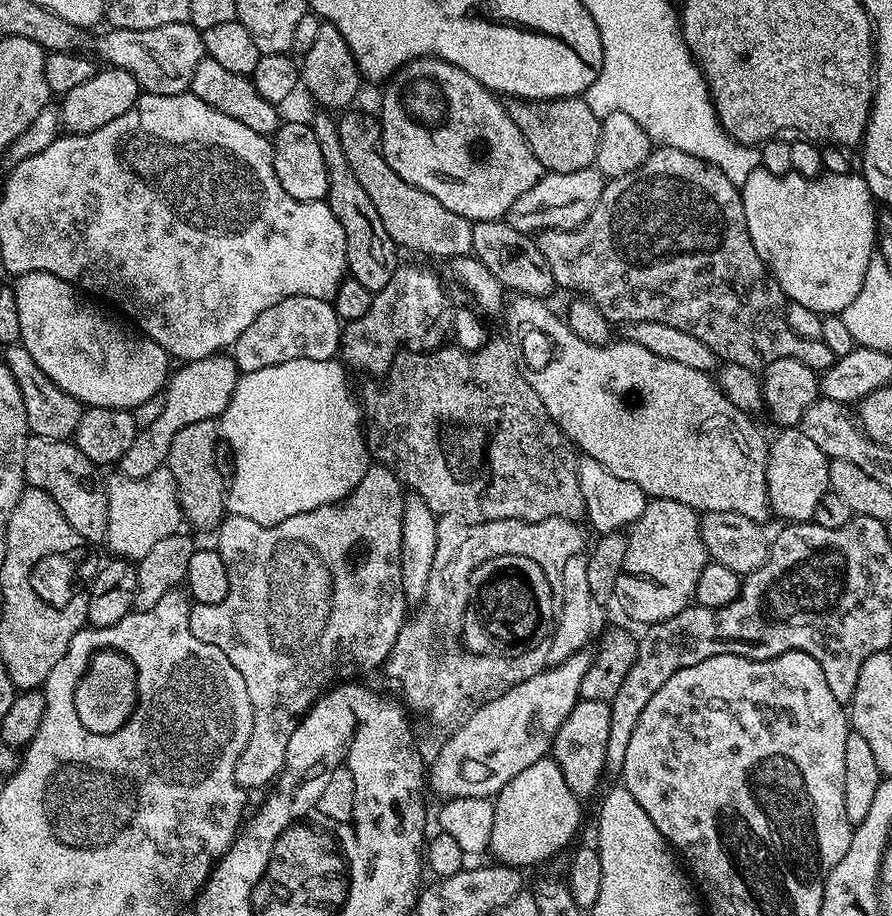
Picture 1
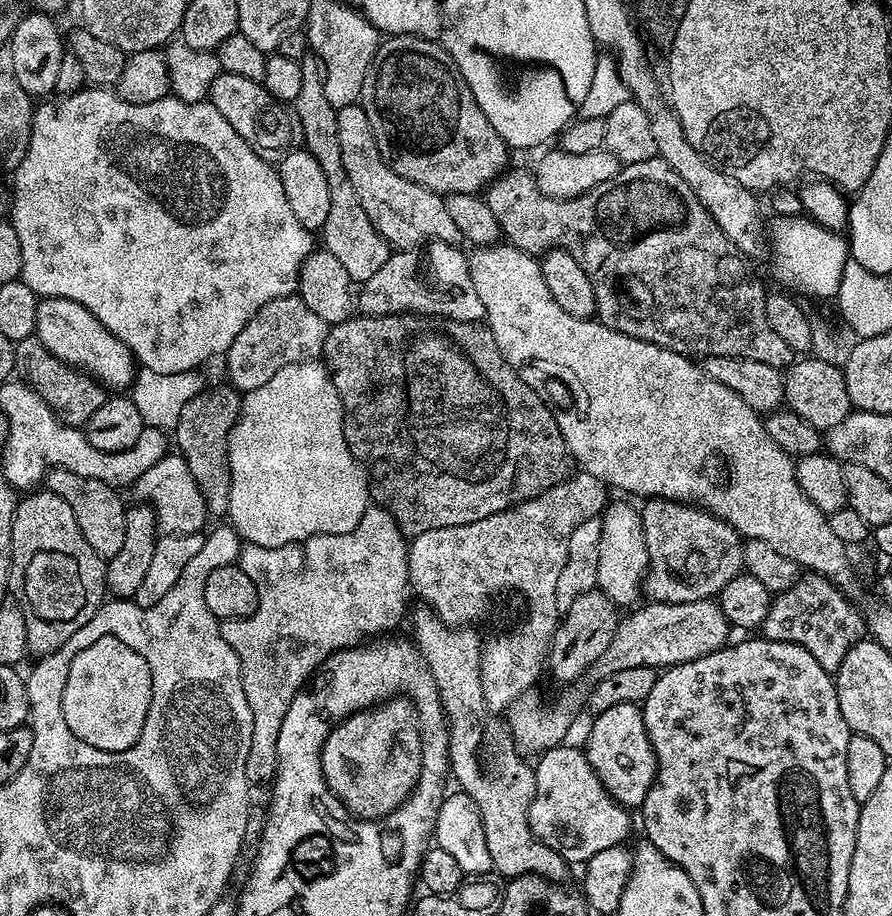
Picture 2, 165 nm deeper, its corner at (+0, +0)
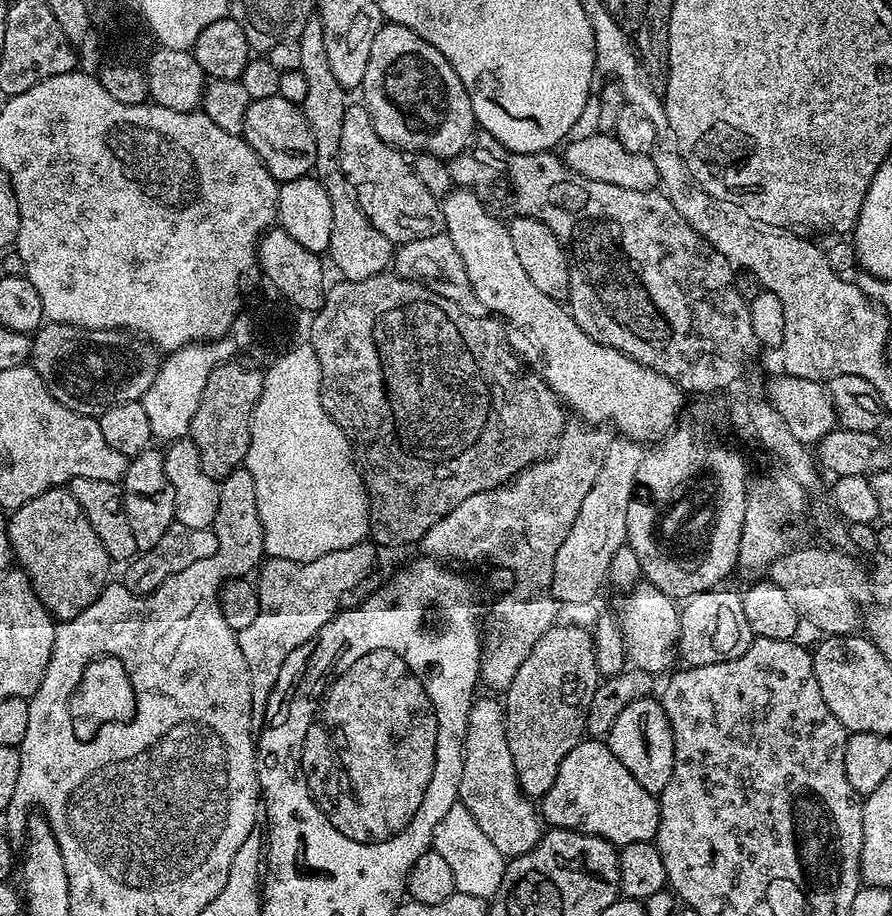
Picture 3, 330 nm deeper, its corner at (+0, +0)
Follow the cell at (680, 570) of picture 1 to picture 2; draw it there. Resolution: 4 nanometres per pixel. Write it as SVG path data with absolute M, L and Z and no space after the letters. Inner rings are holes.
M648 498L640 508L642 526L648 547L648 571L642 581L647 599L661 604L681 604L695 600L707 600L720 595L720 590L730 578L741 575L744 568L742 537L724 520L719 520L703 508L681 504L679 500Z

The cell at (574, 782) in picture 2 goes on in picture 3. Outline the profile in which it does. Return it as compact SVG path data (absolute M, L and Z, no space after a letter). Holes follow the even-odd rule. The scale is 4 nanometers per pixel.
M600 738L581 740L578 746L574 746L574 750L570 750L570 754L566 754L566 758L562 758L562 766L558 766L554 786L546 790L546 794L539 801L538 808L545 825L597 836L617 846L655 841L656 831L660 829L659 799L653 793L642 790L642 786L638 786L634 774L630 774L630 770L626 770L626 766L618 762L616 755Z

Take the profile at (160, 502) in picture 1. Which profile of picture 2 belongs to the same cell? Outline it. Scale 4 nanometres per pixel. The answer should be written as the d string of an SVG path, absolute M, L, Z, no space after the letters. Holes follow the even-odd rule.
M169 454L162 458L162 462L154 462L142 478L138 478L134 485L141 501L151 504L156 511L156 527L165 536L170 534L194 534L204 532L204 523L210 520L210 513L204 494L194 474L190 472L190 466L179 454Z

